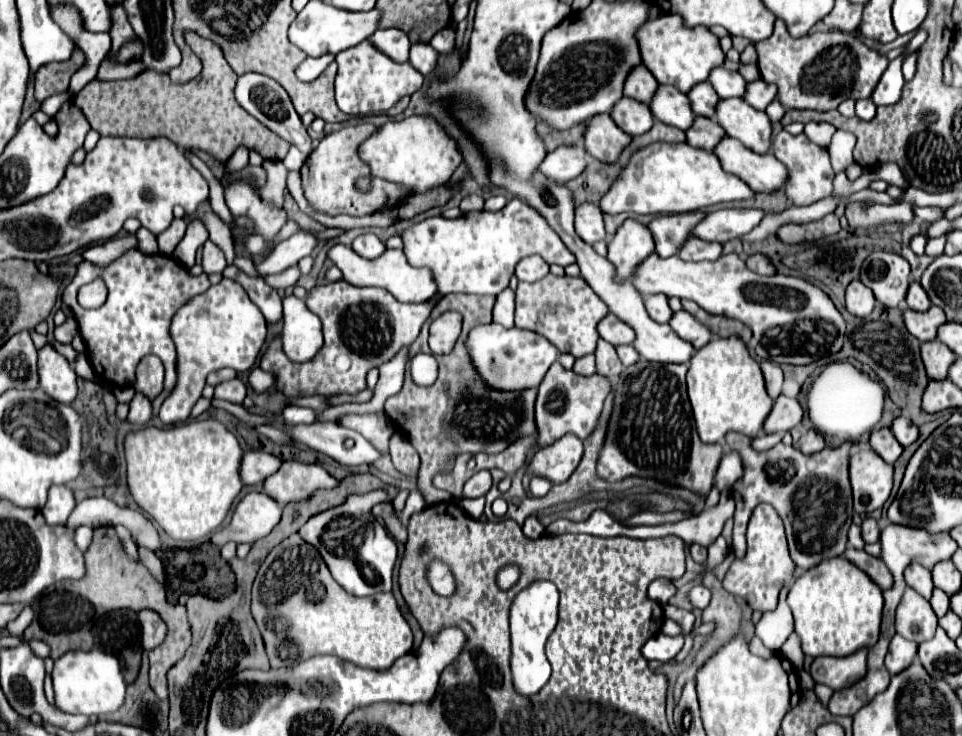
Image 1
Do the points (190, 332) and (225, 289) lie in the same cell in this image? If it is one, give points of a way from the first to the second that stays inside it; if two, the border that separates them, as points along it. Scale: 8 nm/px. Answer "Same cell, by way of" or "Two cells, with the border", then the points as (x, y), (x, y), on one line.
Same cell, by way of (216, 322)

